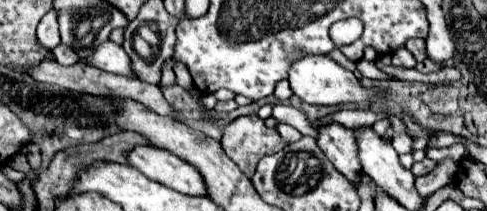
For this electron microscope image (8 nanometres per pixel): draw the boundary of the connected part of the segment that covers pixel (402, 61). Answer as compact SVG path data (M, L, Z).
M401 47L401 49L397 49L395 53L393 53L393 61L391 61L395 67L415 67L415 59L413 59L413 55L405 49L405 47Z

